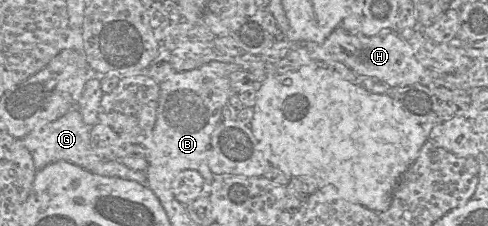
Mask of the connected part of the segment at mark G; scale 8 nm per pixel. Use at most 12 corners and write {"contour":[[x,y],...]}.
{"contour":[[76,106],[22,141],[37,170],[64,160],[146,184],[145,171],[97,155]]}

